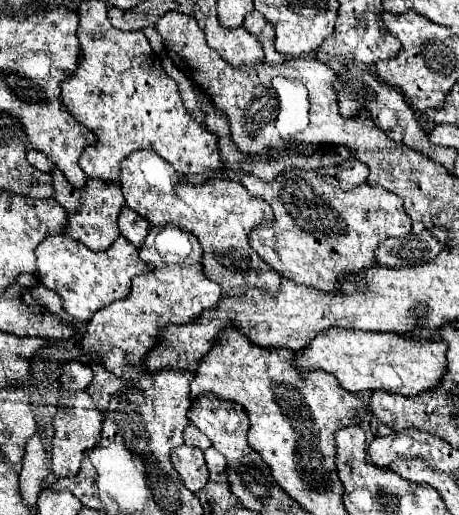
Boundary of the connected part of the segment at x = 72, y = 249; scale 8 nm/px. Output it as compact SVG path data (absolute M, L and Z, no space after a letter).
M49 235L35 249L37 255L37 279L61 295L65 311L77 321L89 321L101 307L125 297L131 289L131 279L149 271L139 259L139 249L129 245L125 237L117 237L105 251L91 251L67 235Z

